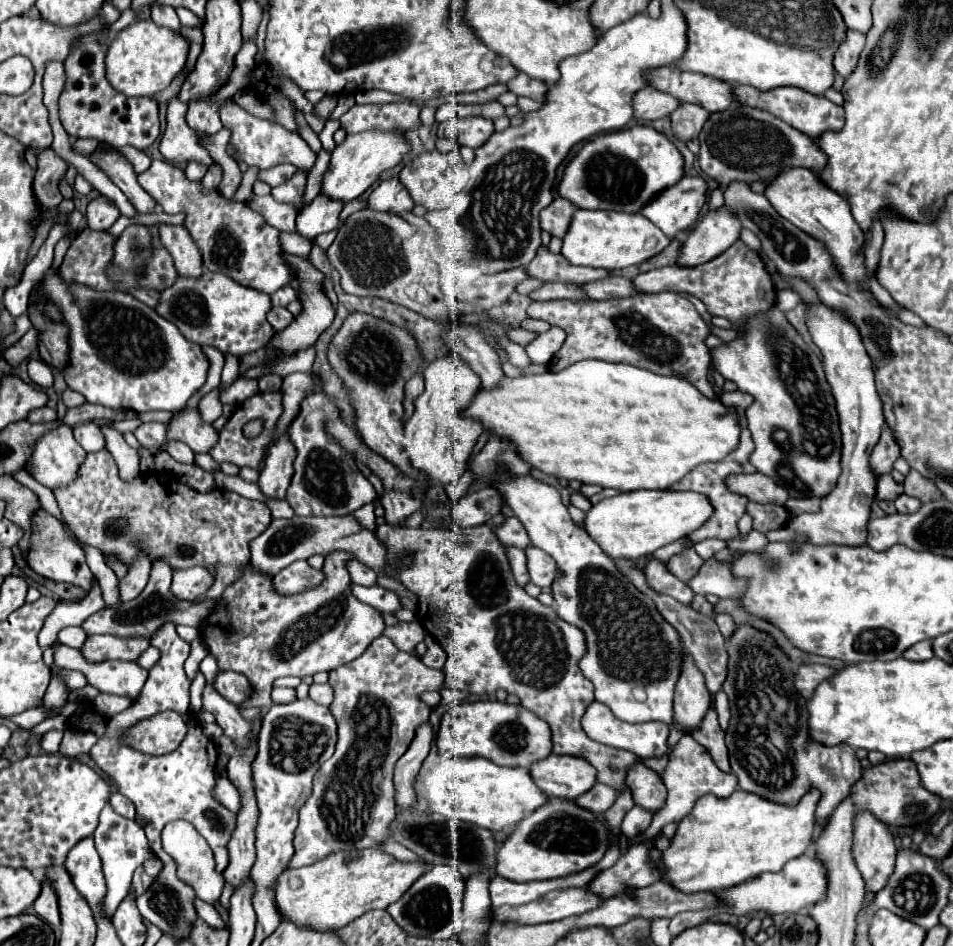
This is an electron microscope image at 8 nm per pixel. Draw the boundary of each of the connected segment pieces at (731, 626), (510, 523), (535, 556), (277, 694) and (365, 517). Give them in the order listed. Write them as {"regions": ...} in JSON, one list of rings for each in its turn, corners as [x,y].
{"regions":[[[[715,615],[715,623],[719,625],[723,637],[729,641],[729,637],[731,637],[733,631],[735,631],[735,623],[733,623],[733,619],[731,619],[729,615]]],[[[509,517],[501,525],[493,527],[493,533],[503,545],[517,545],[521,549],[525,549],[529,545],[527,531],[525,531],[523,523],[517,517]]],[[[529,545],[525,549],[527,555],[527,569],[531,575],[531,581],[535,585],[539,585],[541,589],[551,587],[551,581],[557,577],[557,567],[553,567],[553,559],[549,559],[549,555],[545,555],[545,551]]],[[[273,687],[271,691],[271,699],[273,703],[289,703],[295,699],[295,689],[285,689],[285,687]]],[[[365,505],[361,509],[357,509],[353,515],[355,515],[355,521],[361,523],[365,529],[373,529],[375,527],[375,515],[373,515],[373,507],[375,505]]]]}

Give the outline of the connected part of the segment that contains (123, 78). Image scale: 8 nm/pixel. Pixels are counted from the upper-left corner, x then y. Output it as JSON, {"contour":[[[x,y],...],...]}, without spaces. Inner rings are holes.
{"contour":[[[135,21],[119,31],[105,55],[105,75],[111,87],[127,97],[151,97],[163,91],[183,69],[189,43],[175,31],[149,21]]]}

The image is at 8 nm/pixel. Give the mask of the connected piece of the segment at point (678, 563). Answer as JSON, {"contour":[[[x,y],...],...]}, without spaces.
{"contour":[[[689,547],[689,549],[673,555],[665,565],[675,577],[685,581],[685,579],[693,577],[693,571],[697,571],[697,567],[701,565],[701,557],[695,553],[693,547]]]}

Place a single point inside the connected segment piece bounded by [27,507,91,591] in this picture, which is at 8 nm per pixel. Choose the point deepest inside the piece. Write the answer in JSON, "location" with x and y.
{"location":[54,553]}

